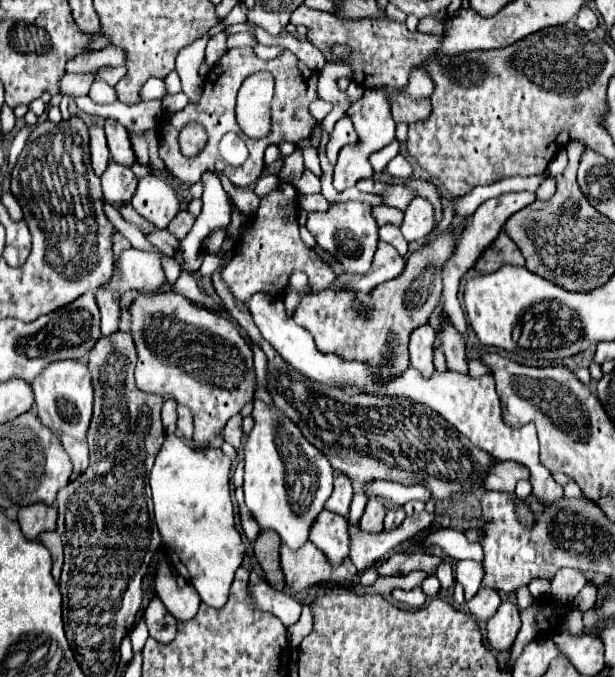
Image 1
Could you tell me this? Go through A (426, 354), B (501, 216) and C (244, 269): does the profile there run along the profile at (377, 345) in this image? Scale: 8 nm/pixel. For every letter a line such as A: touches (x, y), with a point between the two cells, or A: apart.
A: touches (409, 341)
B: touches (442, 267)
C: touches (320, 290)

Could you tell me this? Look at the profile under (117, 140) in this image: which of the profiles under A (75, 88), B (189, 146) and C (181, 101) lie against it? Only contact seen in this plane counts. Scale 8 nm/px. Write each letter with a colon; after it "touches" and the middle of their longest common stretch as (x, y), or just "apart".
A: apart
B: apart
C: apart

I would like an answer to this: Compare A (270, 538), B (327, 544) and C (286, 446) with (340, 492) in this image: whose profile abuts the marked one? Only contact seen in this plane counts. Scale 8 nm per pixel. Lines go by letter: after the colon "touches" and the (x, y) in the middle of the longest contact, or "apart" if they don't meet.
A: apart
B: touches (335, 512)
C: touches (332, 490)

